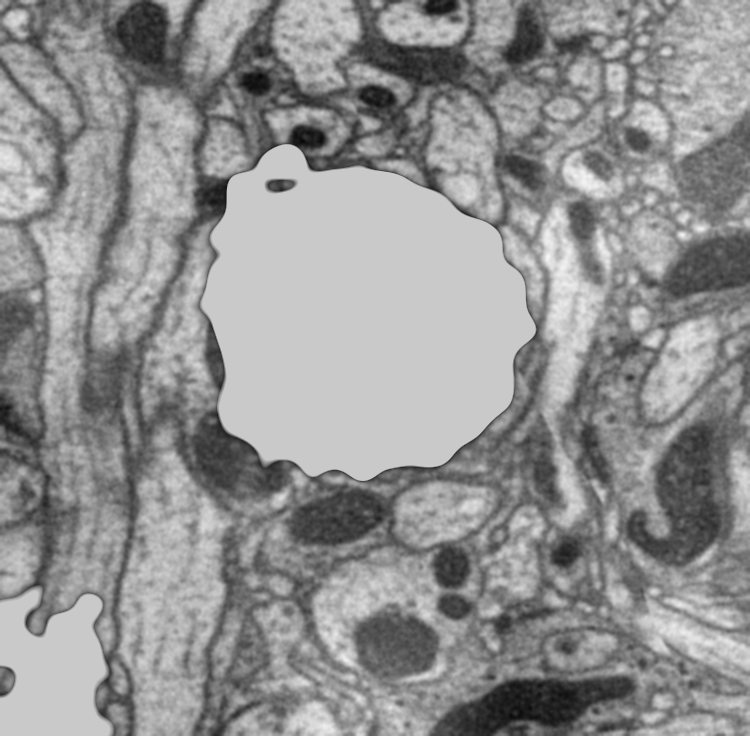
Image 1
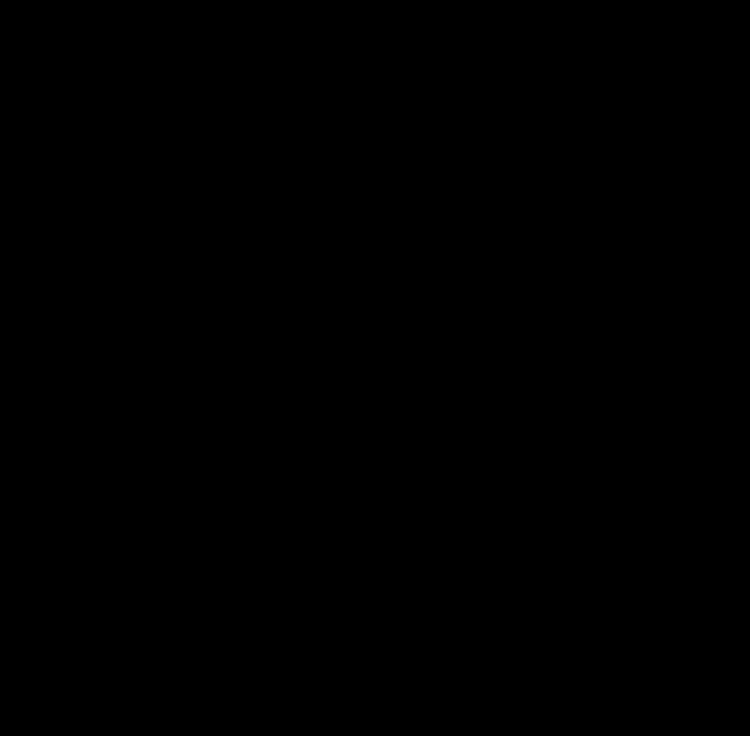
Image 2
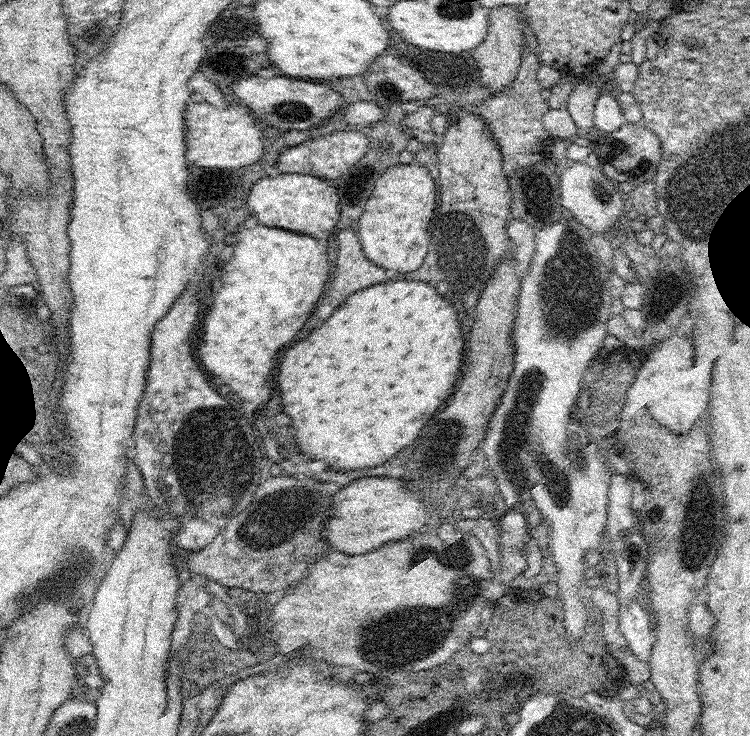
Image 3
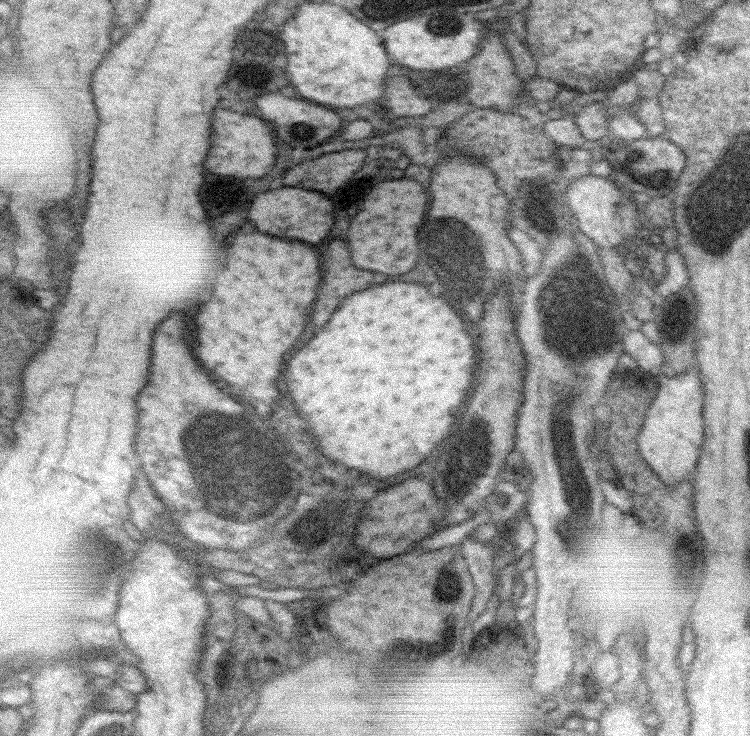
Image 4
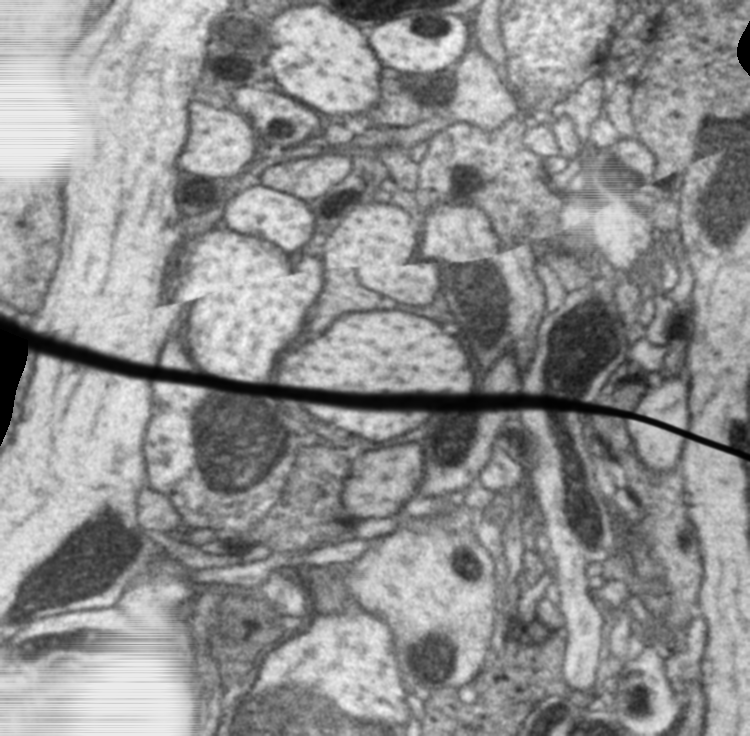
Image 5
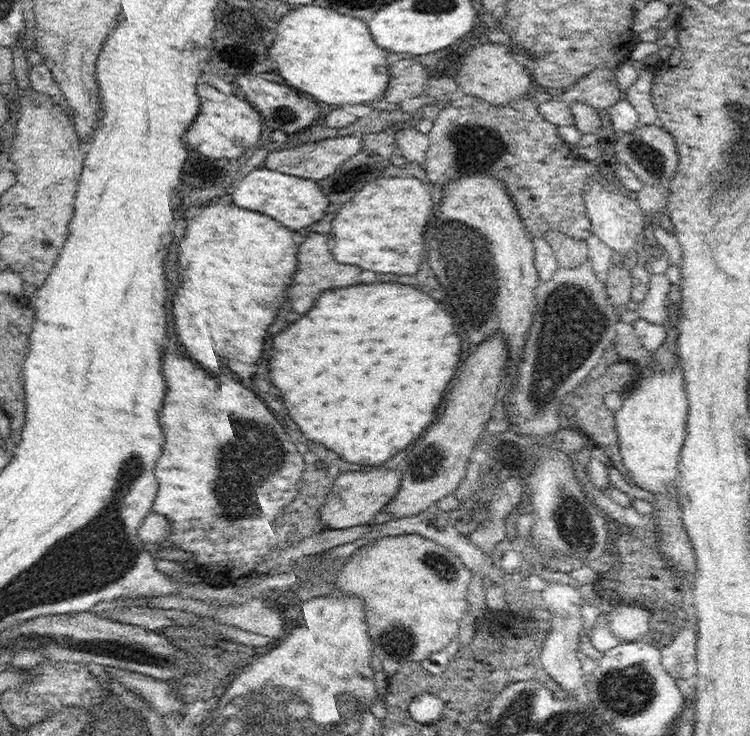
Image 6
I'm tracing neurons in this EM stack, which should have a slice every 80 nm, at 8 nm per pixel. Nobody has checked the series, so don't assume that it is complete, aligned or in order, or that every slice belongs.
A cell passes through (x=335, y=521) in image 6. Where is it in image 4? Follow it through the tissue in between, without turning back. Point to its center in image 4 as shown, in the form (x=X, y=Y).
(x=394, y=521)

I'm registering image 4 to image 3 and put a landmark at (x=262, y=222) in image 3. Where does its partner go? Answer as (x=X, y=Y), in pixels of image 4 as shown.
(x=259, y=232)

